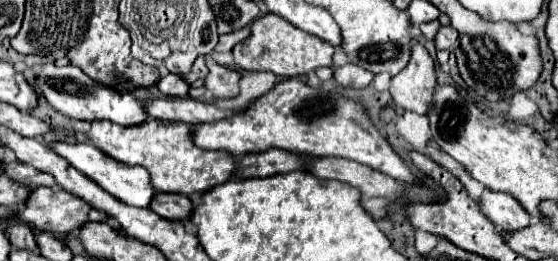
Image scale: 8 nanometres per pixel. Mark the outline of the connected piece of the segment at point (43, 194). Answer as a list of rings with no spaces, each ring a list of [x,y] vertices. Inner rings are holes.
[[[37,187],[37,189],[33,189],[25,209],[21,213],[17,213],[17,219],[23,221],[23,223],[33,223],[33,227],[37,227],[39,231],[51,231],[51,233],[79,231],[85,223],[91,223],[91,221],[111,223],[113,229],[121,231],[121,225],[113,217],[109,217],[107,213],[93,209],[87,201],[83,201],[81,197],[75,197],[73,193],[67,193],[63,189],[51,189],[51,187]]]

